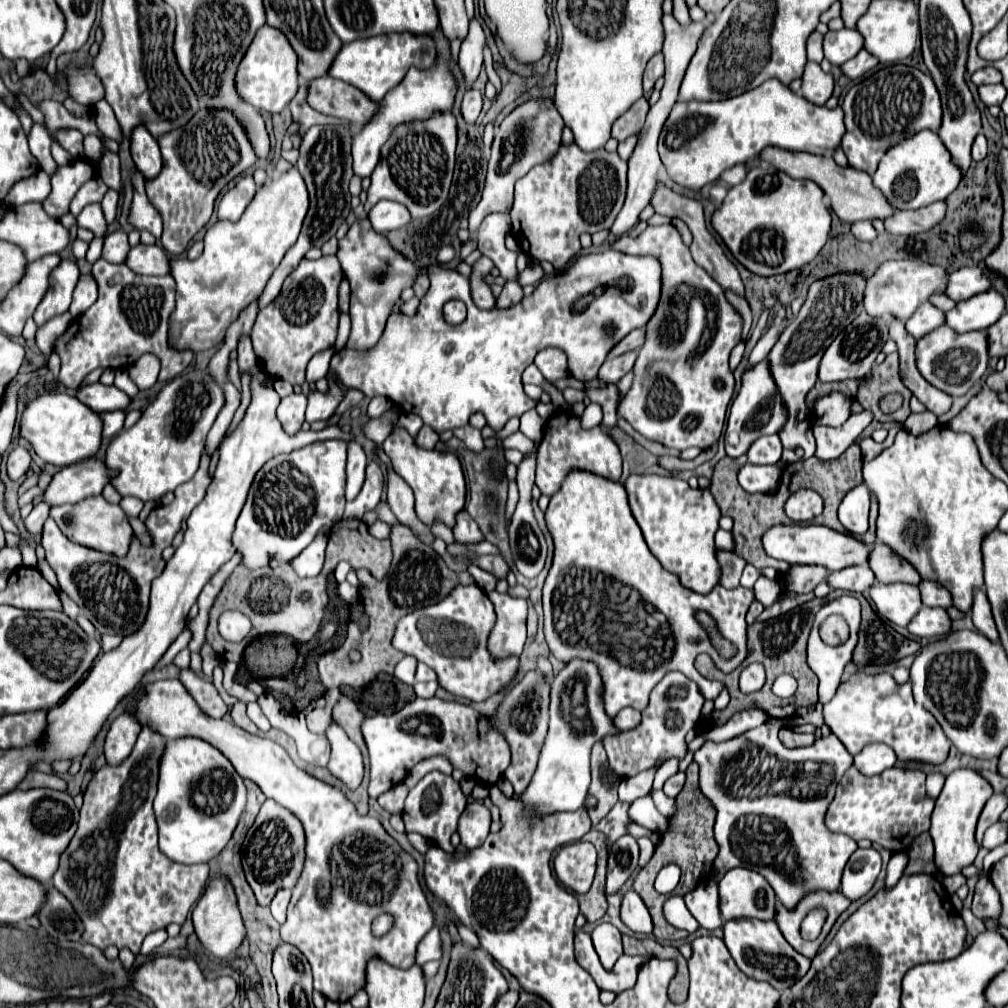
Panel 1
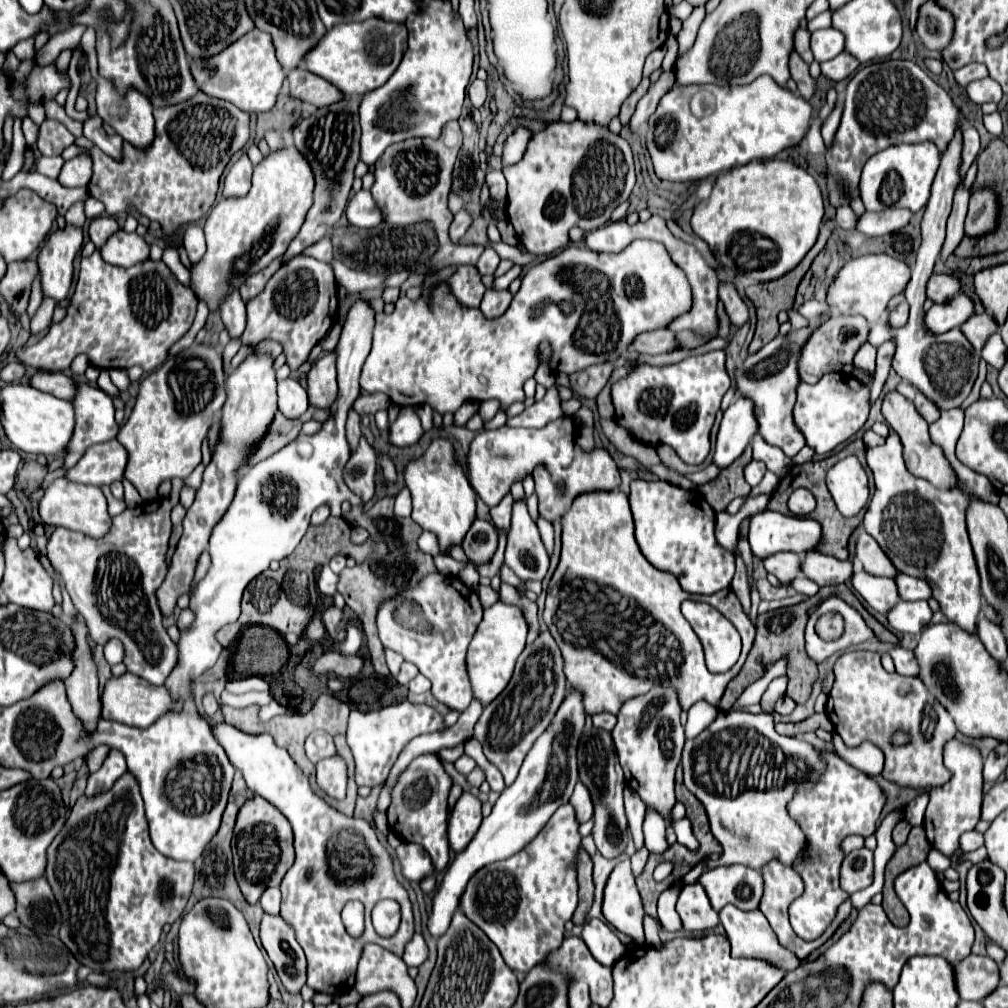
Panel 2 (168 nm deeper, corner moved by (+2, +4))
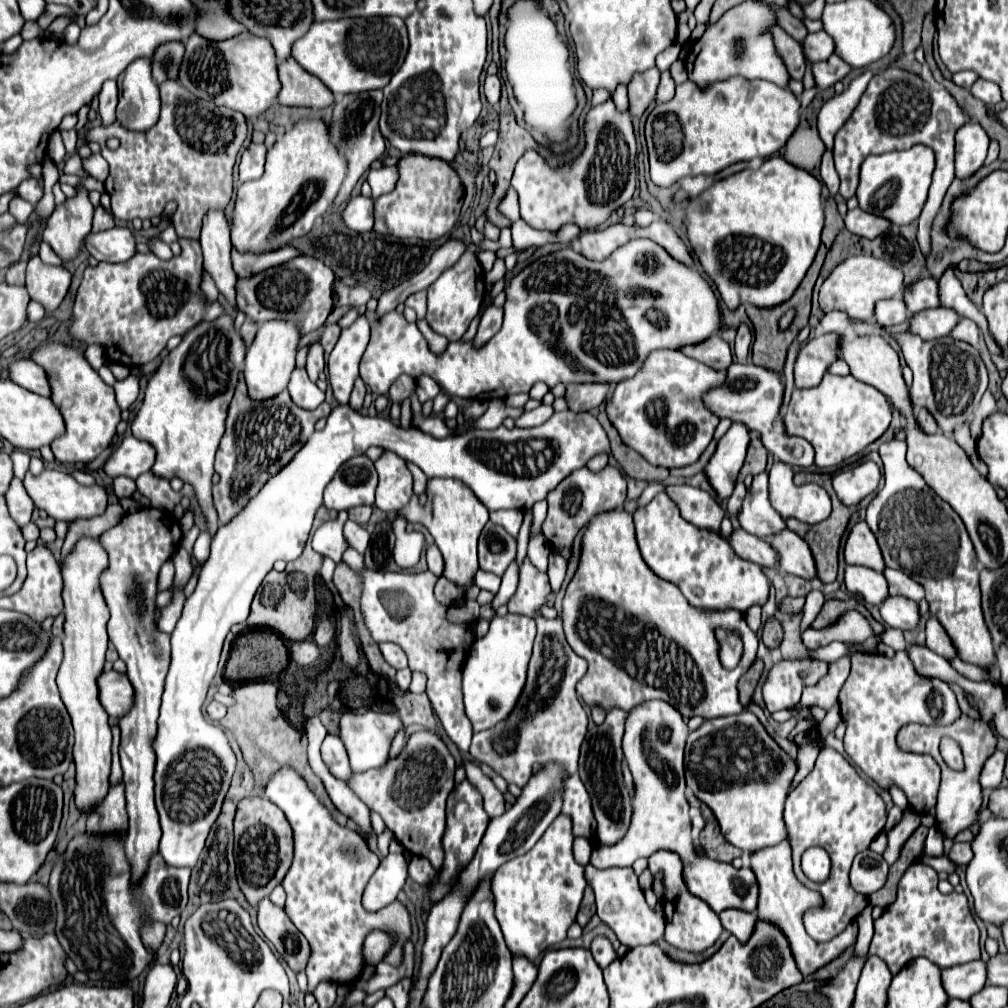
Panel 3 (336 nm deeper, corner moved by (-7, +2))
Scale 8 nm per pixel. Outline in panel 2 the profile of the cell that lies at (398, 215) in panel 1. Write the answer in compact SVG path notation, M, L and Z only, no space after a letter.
M359 190L353 198L351 204L347 204L347 218L353 226L357 228L375 228L383 222L383 212L371 198L369 190Z

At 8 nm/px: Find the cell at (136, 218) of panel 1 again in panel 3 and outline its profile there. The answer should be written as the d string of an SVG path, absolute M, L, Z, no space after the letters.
M106 80L102 86L100 98L100 118L102 124L112 124L116 120L116 102L118 102L118 88L116 80Z

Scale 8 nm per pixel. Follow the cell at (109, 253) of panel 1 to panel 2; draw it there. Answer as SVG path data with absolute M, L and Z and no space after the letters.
M99 216L91 222L89 236L91 236L91 242L97 246L97 250L103 248L103 242L107 242L107 238L115 234L115 230L119 230L119 224L111 216Z

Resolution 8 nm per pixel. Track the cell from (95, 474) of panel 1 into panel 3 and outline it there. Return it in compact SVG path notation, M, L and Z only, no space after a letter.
M126 436L122 440L122 444L106 460L104 470L112 478L116 478L116 476L138 478L140 474L152 470L154 458L156 458L156 454L154 454L152 444L138 440L134 436Z

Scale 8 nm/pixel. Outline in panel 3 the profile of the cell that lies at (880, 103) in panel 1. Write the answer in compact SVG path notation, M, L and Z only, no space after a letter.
M888 68L876 74L870 80L866 92L862 94L858 106L854 108L852 116L838 130L834 140L832 152L834 152L836 172L840 176L840 194L846 200L856 194L860 164L864 162L866 156L884 154L892 150L906 150L906 148L912 148L914 144L930 146L936 154L936 168L934 168L928 200L918 218L918 224L920 224L918 242L926 258L930 253L930 224L942 204L942 198L950 182L954 180L954 134L964 122L968 122L968 118L944 88L936 90L920 76L900 68Z

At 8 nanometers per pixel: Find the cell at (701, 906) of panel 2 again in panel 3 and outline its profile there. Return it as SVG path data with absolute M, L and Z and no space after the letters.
M660 850L648 858L648 870L652 876L658 872L662 874L664 880L664 896L662 896L662 908L664 908L664 918L666 918L666 930L664 930L664 942L670 946L676 946L684 952L704 952L710 948L718 936L722 934L722 926L718 920L718 914L708 908L708 904L696 896L692 896L682 880L682 862L676 854L668 850Z

